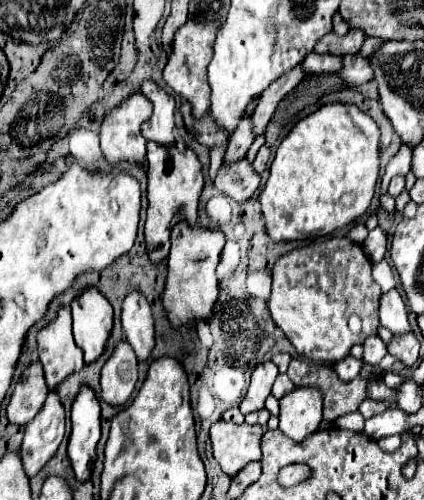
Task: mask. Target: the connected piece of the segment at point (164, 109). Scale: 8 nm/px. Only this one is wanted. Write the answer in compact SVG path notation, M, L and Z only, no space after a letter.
M143 82L141 90L143 90L143 96L147 96L153 104L153 118L141 128L143 138L147 142L159 142L161 146L173 146L175 144L175 136L173 136L175 100L173 96L153 82Z

